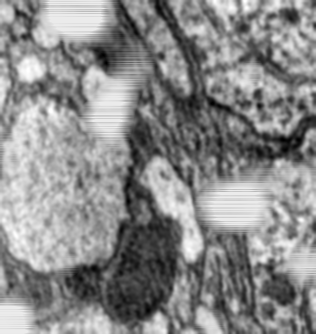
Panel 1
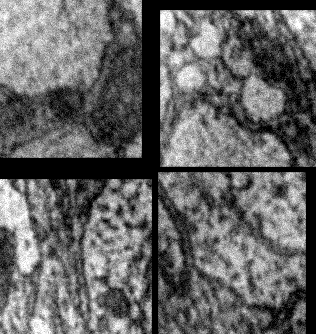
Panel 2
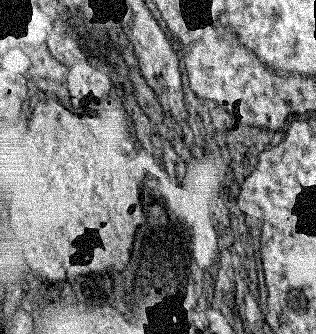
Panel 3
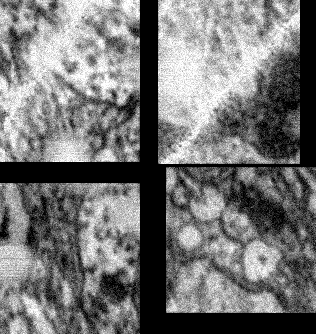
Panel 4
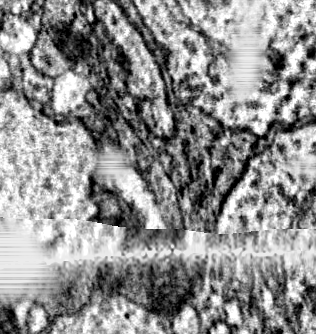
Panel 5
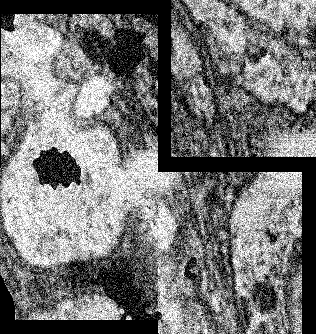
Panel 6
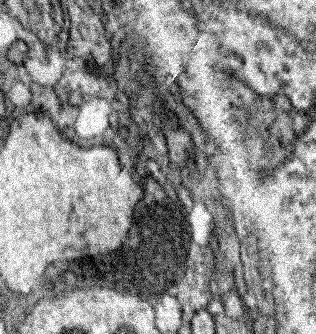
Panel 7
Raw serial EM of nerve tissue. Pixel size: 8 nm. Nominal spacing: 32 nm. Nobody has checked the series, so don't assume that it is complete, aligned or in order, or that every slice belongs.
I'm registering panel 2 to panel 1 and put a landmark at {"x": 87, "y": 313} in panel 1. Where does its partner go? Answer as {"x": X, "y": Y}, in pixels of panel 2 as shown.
{"x": 71, "y": 136}

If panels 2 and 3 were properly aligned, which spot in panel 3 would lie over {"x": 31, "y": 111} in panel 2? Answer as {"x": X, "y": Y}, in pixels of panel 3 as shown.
{"x": 62, "y": 295}

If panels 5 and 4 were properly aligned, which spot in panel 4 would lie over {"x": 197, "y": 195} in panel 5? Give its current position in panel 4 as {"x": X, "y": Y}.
{"x": 59, "y": 187}

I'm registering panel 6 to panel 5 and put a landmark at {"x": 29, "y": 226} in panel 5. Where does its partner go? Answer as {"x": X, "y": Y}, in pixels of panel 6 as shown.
{"x": 26, "y": 222}

